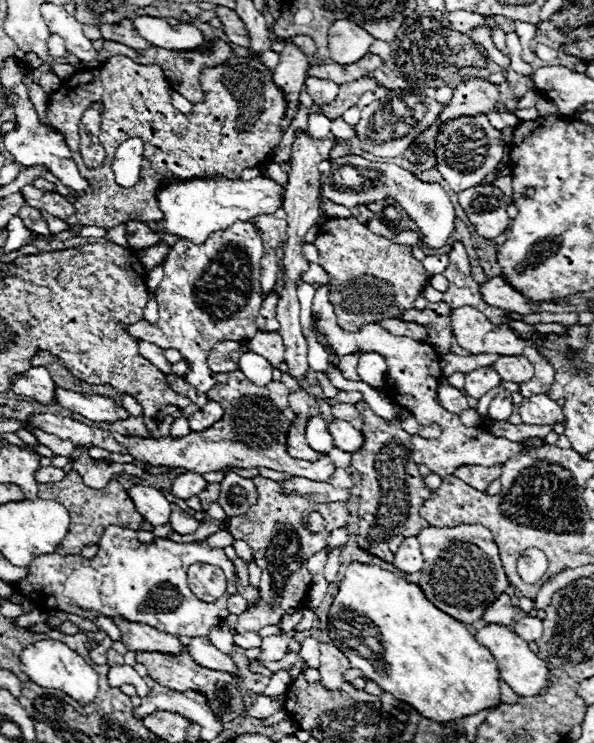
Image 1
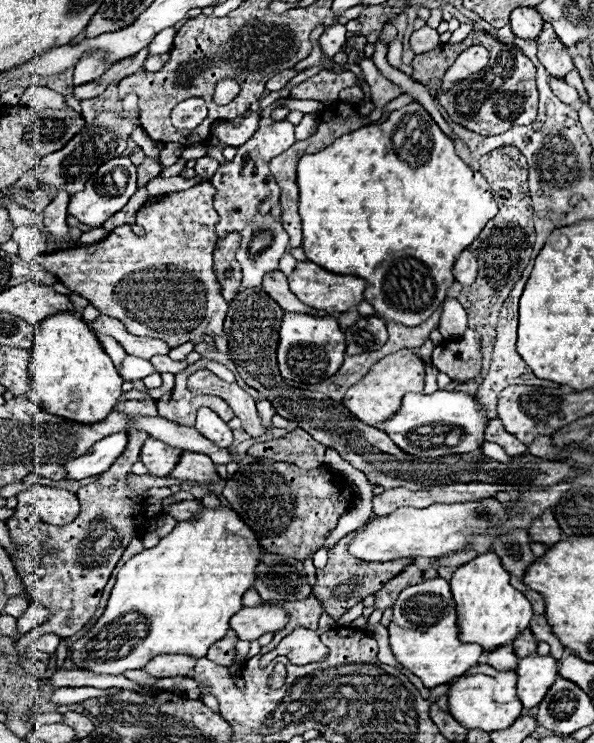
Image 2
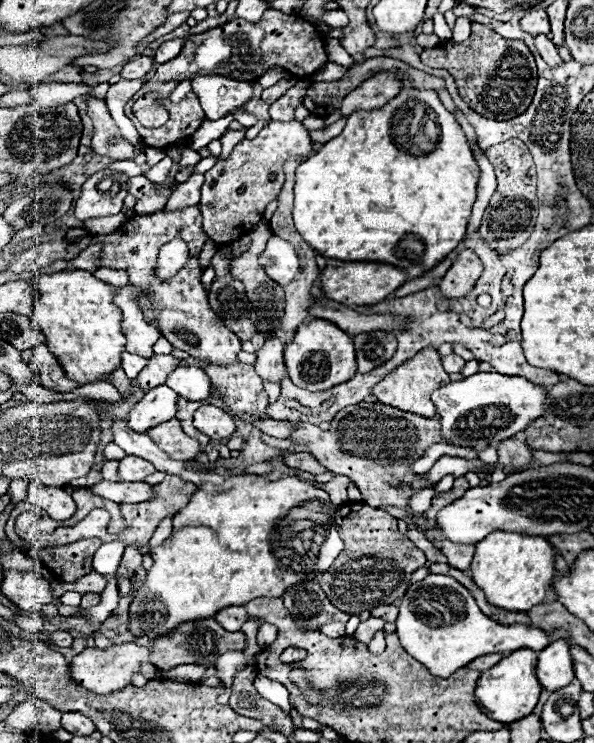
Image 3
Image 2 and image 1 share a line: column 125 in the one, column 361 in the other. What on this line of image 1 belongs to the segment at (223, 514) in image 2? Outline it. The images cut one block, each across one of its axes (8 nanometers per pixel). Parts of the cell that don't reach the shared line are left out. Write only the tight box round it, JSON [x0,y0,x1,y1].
[328,564,502,722]

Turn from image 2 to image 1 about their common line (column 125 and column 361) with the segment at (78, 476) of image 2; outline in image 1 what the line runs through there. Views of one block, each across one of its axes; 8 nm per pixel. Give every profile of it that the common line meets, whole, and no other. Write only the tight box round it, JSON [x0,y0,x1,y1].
[328,420,364,454]

